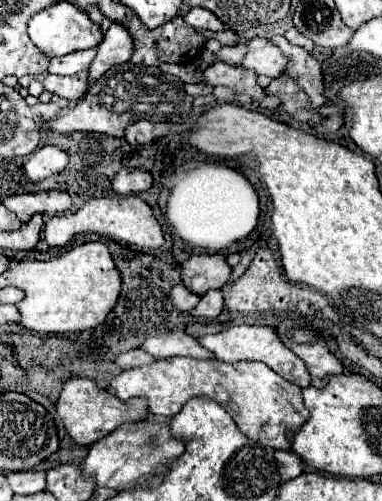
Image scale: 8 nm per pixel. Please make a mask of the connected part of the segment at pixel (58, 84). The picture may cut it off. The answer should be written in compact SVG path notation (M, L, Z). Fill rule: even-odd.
M77 72L73 76L55 76L55 74L37 74L37 80L43 84L43 88L51 94L57 94L67 100L79 100L89 84L87 84L87 72Z

